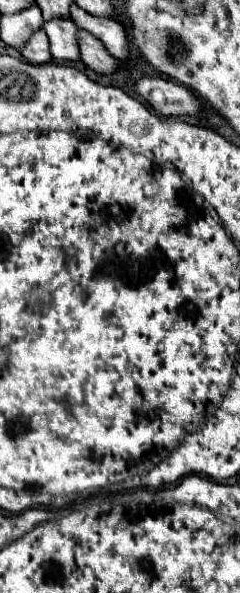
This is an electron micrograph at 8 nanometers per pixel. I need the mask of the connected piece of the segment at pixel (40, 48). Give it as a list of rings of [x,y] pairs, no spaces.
[[[37,30],[37,32],[31,36],[29,44],[21,50],[21,54],[23,54],[23,56],[27,58],[27,62],[31,62],[31,64],[51,62],[53,56],[51,56],[51,52],[49,52],[49,38],[47,38],[47,34],[45,34],[43,30]]]

